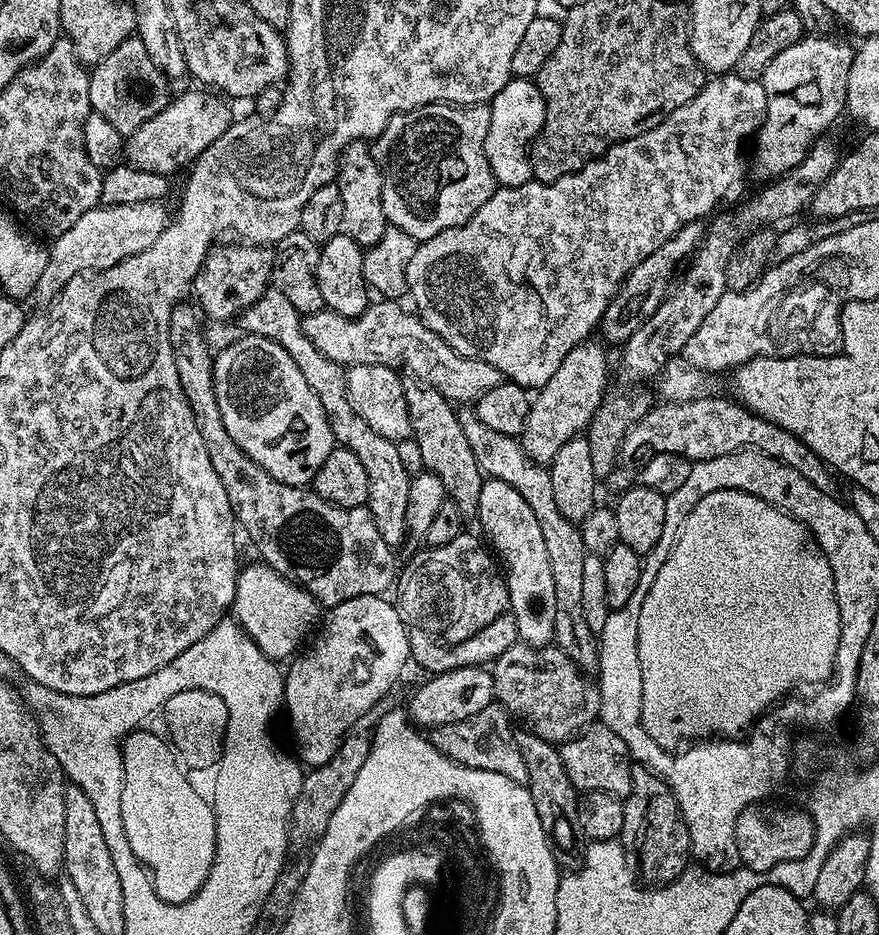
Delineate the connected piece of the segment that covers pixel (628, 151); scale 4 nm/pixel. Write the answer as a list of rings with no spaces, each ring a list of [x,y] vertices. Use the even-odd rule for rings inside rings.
[[[716,74],[705,83],[698,95],[686,102],[686,106],[678,106],[678,110],[674,110],[661,124],[629,140],[619,140],[613,148],[605,150],[597,160],[591,160],[582,170],[558,178],[553,184],[529,182],[513,188],[497,187],[491,198],[462,226],[442,230],[434,238],[417,243],[414,258],[410,258],[410,266],[406,266],[406,278],[407,295],[412,296],[416,303],[414,308],[420,320],[458,354],[490,362],[490,366],[504,373],[511,383],[521,384],[529,390],[541,389],[562,365],[566,354],[574,351],[576,345],[587,341],[592,336],[591,332],[597,331],[606,306],[610,306],[620,283],[632,273],[634,266],[638,266],[642,258],[654,254],[654,250],[658,250],[658,246],[662,246],[662,242],[666,242],[678,230],[688,224],[703,221],[713,211],[711,208],[739,182],[744,164],[746,168],[744,143],[747,140],[749,143],[750,138],[760,131],[760,123],[764,121],[765,114],[766,90],[760,80],[747,80],[735,74]]]

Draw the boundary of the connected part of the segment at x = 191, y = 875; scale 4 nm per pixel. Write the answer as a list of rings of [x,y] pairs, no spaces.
[[[137,730],[126,737],[122,747],[124,750],[122,826],[126,830],[130,850],[133,857],[150,873],[150,883],[152,889],[156,891],[156,896],[168,904],[181,904],[194,898],[194,894],[198,894],[214,862],[216,840],[212,836],[210,810],[204,807],[195,793],[188,788],[188,784],[185,784],[184,777],[180,776],[176,765],[172,763],[168,749],[164,748],[160,741],[153,739],[152,736],[143,736]]]

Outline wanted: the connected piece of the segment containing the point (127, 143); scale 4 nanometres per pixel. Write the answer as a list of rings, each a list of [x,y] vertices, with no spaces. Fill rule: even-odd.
[[[208,90],[200,91],[204,92],[184,92],[177,100],[176,97],[169,99],[168,105],[158,114],[154,114],[150,122],[144,122],[142,126],[138,126],[138,130],[134,130],[124,141],[123,159],[133,164],[138,170],[150,170],[163,176],[173,174],[172,172],[178,171],[179,168],[187,169],[227,130],[234,119],[233,113],[228,113],[227,106],[219,100],[221,99],[219,95]]]

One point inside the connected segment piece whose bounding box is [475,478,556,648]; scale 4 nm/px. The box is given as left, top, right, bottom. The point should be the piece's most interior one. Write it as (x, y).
(510, 525)

